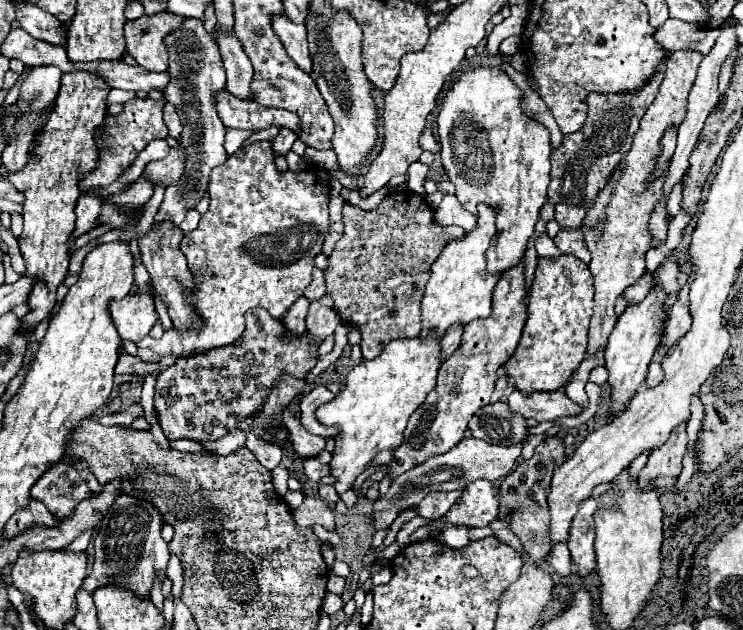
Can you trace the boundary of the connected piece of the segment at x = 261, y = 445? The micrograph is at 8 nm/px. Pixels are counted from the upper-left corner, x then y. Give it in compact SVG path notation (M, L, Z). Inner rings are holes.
M246 421L240 422L238 428L246 432L246 448L258 458L258 462L260 462L264 468L274 470L274 468L280 464L282 456L284 456L282 448L280 448L280 446L274 446L274 444L270 444L270 442L262 442L260 438L256 438L256 436L252 434L250 425Z

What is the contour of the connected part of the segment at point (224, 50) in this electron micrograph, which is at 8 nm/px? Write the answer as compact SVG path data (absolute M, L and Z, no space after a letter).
M216 32L216 40L220 46L222 62L226 68L226 90L234 94L236 98L248 98L250 94L250 82L254 78L252 62L246 56L244 48L240 46L240 40L236 32Z

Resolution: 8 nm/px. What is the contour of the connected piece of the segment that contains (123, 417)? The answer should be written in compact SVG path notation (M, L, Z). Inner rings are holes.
M134 404L128 410L118 412L118 414L112 414L112 416L110 414L108 416L102 416L98 420L105 426L130 426L136 416L142 416L142 406L140 404Z

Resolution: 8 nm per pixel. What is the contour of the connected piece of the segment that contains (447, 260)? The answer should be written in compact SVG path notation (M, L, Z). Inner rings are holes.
M480 204L476 230L466 234L462 240L452 240L444 248L440 258L432 264L430 280L426 282L422 304L420 304L420 310L422 310L420 338L428 336L430 330L434 330L438 338L442 338L450 326L454 324L464 326L470 320L486 318L490 314L490 294L500 276L496 274L492 276L486 272L484 252L490 246L490 238L496 234L494 220L496 220L496 210Z

